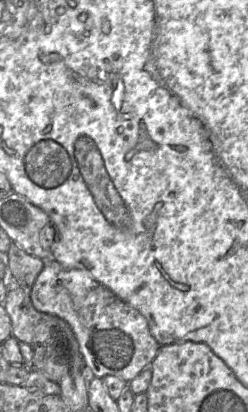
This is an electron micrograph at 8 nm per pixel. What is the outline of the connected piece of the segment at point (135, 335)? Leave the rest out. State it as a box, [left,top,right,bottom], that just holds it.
[30,260,160,383]

